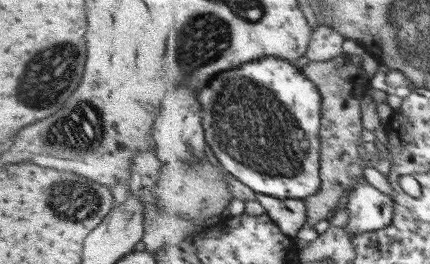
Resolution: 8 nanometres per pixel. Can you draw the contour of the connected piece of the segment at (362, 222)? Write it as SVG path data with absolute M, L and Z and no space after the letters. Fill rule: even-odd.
M366 176L359 178L348 203L350 221L346 227L352 239L358 234L391 226L396 219L397 207L391 195L372 185Z

